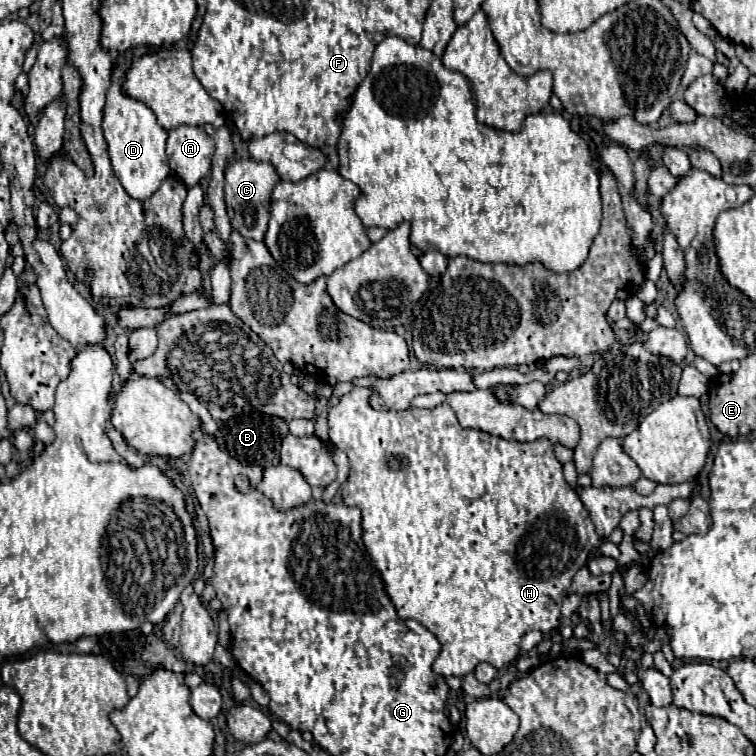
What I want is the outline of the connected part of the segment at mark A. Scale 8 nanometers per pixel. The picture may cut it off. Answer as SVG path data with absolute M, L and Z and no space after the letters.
M179 125L169 131L165 151L175 177L193 187L211 171L215 143L201 127Z

